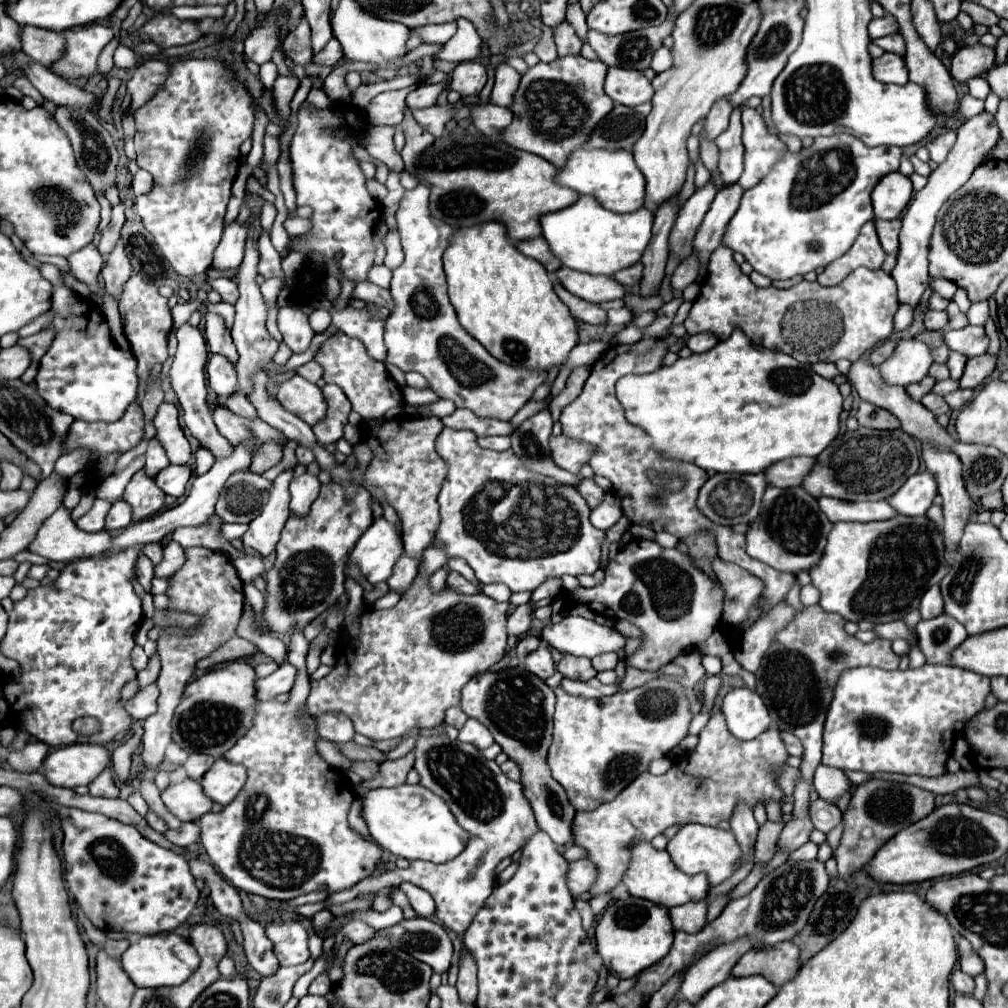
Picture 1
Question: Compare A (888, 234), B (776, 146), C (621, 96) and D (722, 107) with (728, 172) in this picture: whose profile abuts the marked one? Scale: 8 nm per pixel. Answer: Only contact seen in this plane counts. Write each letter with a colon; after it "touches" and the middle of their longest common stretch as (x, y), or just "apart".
A: apart
B: touches (743, 144)
C: apart
D: touches (727, 126)

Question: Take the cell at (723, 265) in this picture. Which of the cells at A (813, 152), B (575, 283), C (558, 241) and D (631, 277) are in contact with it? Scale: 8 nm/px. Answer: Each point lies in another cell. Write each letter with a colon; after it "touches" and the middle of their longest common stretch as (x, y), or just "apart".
A: touches (729, 247)
B: apart
C: apart
D: apart

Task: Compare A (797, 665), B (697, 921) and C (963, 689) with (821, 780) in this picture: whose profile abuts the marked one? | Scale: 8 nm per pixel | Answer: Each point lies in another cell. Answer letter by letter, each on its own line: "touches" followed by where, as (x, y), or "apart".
A: touches (813, 777)
B: apart
C: touches (832, 767)

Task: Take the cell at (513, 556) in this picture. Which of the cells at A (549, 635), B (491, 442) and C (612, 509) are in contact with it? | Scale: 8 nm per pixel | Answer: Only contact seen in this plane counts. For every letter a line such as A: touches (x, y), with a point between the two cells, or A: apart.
A: apart
B: touches (489, 448)
C: touches (592, 523)

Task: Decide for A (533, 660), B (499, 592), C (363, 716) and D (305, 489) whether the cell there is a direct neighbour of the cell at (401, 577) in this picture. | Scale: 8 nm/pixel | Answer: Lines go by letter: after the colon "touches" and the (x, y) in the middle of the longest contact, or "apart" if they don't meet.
A: apart
B: apart
C: touches (411, 585)
D: apart

